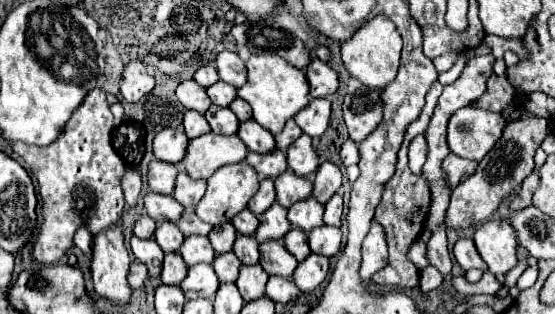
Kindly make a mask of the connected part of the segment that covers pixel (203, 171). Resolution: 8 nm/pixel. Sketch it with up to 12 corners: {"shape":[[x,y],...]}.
{"shape":[[204,134],[180,162],[192,178],[210,178],[224,164],[242,162],[238,136]]}

